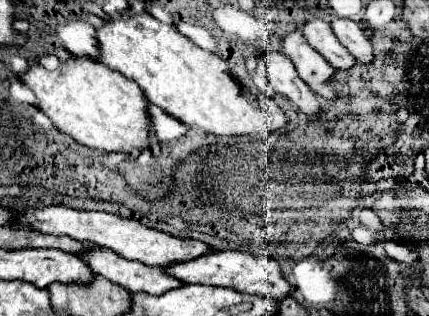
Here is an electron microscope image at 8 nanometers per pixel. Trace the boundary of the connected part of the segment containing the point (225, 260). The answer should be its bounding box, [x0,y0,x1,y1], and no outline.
[164,251,290,299]

